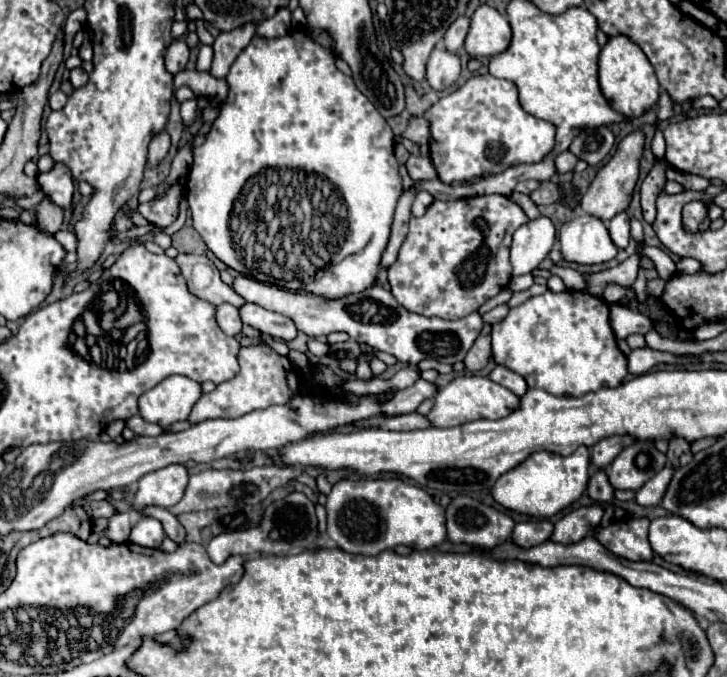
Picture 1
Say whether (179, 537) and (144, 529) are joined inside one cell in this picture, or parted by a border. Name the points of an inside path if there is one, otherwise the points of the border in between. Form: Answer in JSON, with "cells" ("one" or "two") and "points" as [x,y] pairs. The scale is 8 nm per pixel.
{"cells":"two","points":[[144,515],[152,516],[153,518],[159,520],[159,522],[161,522],[161,524],[163,525],[163,528],[165,529],[166,536]]}

